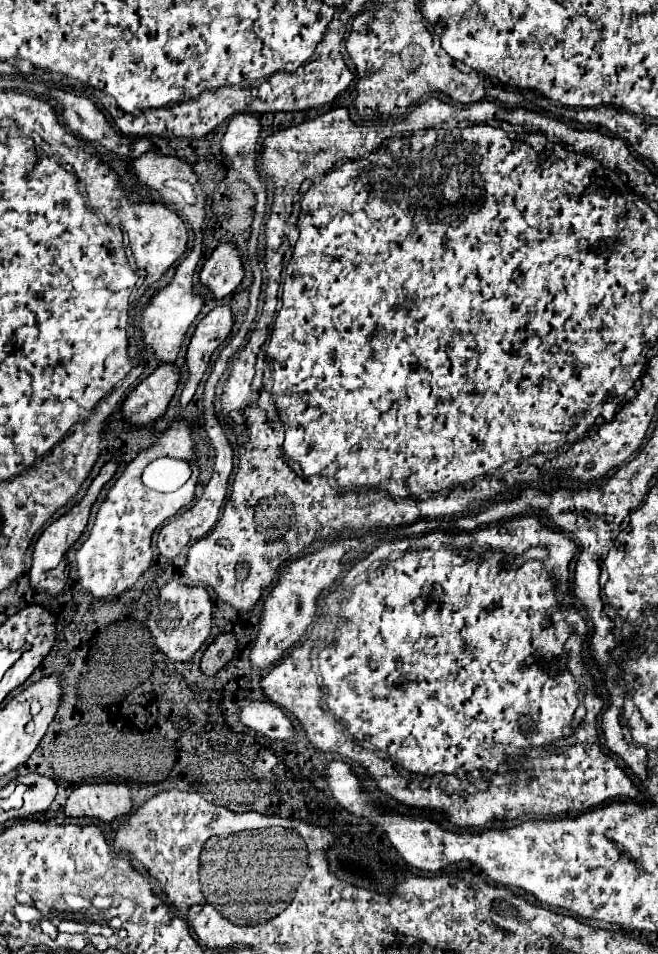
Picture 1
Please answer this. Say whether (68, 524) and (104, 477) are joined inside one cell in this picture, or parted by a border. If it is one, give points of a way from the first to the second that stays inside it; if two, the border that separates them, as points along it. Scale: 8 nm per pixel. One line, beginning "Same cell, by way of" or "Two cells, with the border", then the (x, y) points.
Same cell, by way of (83, 509)

